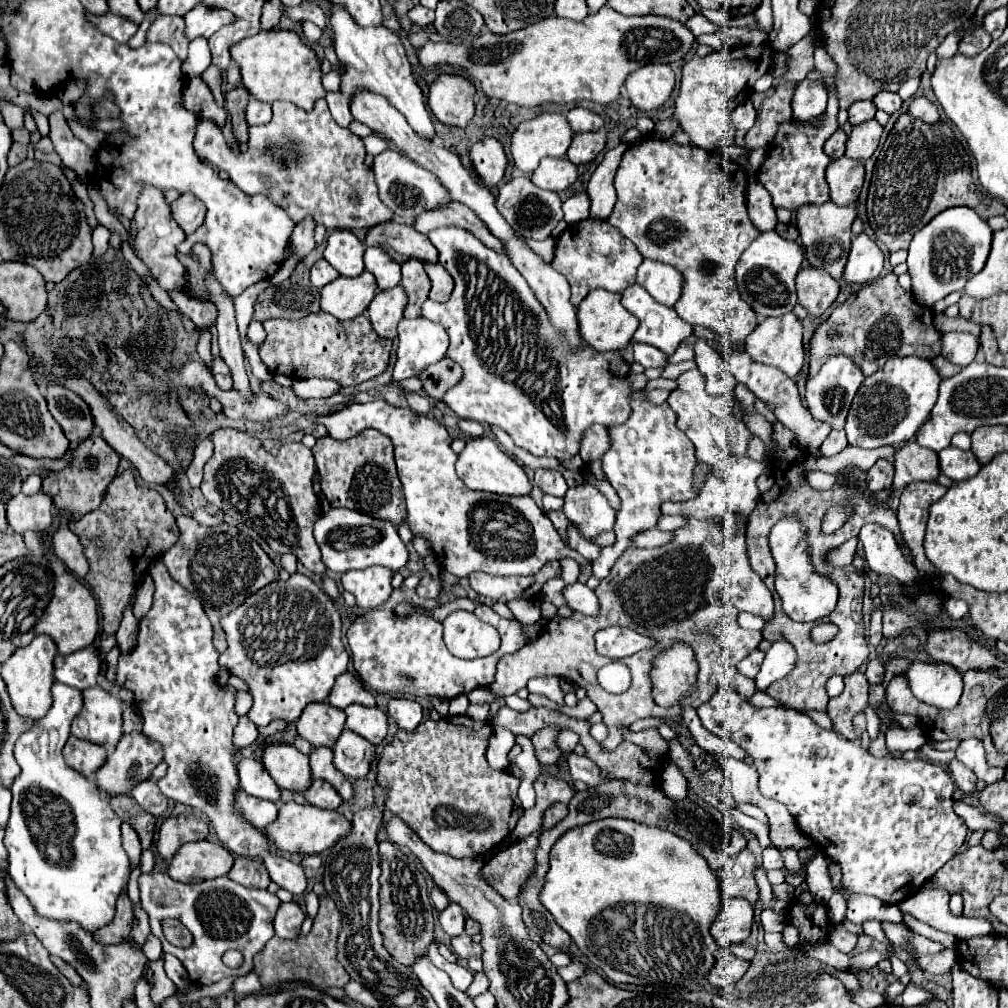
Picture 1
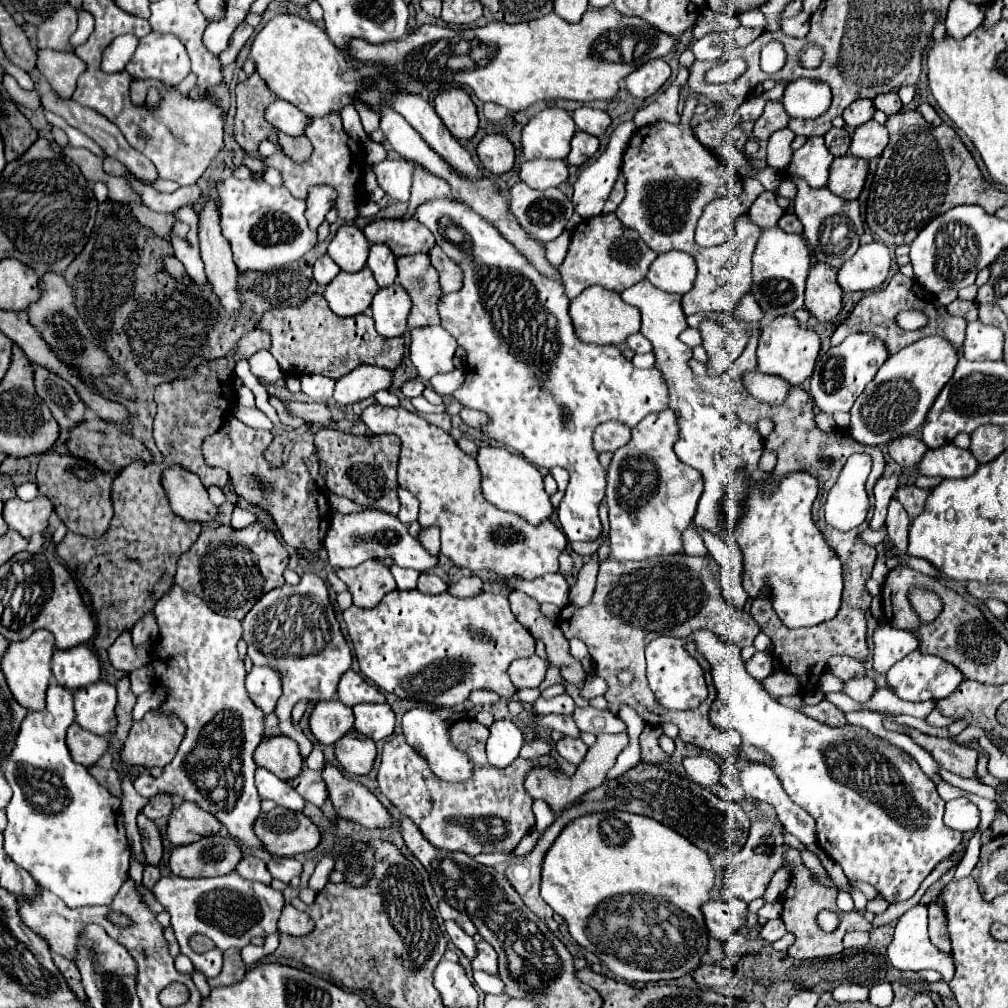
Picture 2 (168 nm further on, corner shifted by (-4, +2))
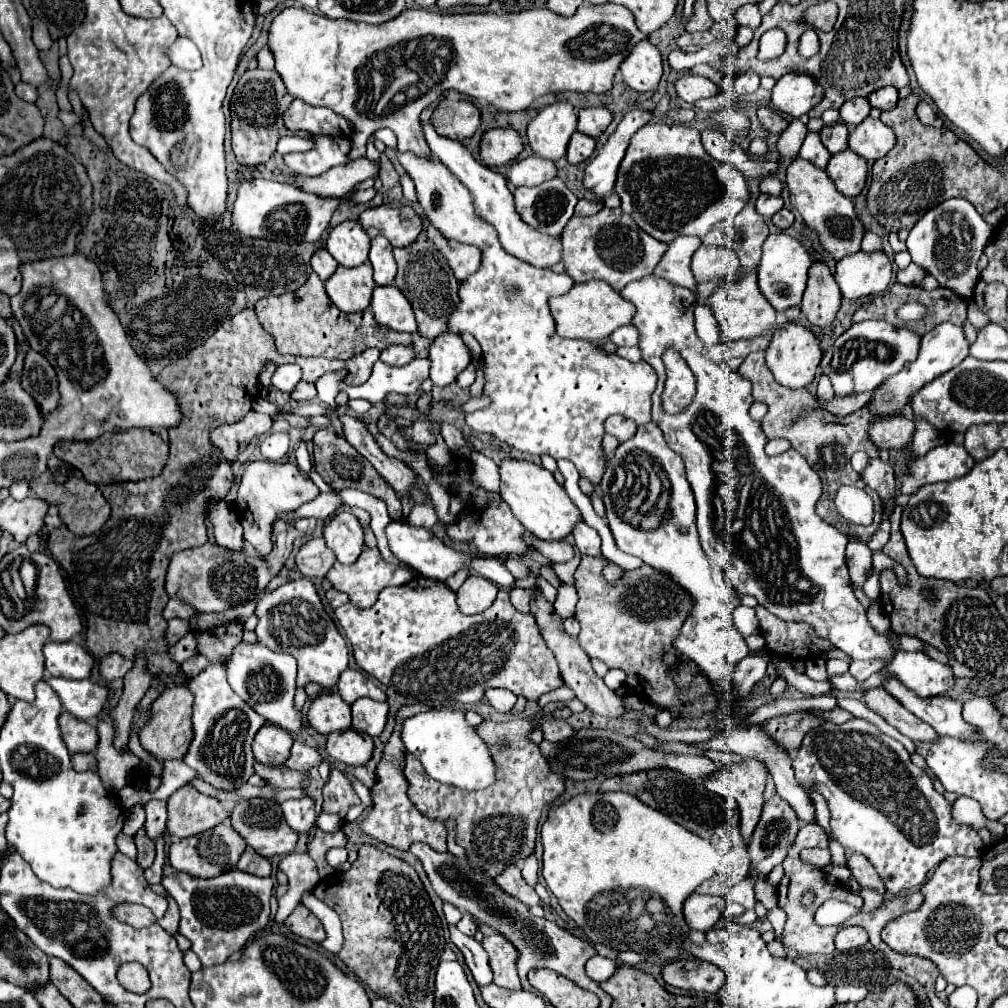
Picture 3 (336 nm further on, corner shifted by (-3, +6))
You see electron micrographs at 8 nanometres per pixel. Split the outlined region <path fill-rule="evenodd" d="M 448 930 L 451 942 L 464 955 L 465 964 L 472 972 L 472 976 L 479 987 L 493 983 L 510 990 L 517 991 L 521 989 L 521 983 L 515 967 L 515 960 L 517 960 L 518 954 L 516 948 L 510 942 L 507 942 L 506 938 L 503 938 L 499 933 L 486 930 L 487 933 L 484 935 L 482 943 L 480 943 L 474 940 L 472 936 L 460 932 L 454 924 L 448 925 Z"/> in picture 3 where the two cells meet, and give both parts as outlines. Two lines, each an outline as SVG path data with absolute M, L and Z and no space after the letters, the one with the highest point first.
M454 924L448 925L450 940L464 955L466 965L472 972L476 984L481 987L493 983L493 972L489 965L489 956L480 942L464 934Z
M486 931L481 944L489 956L493 984L510 990L520 990L521 983L515 967L518 956L516 948L499 933Z

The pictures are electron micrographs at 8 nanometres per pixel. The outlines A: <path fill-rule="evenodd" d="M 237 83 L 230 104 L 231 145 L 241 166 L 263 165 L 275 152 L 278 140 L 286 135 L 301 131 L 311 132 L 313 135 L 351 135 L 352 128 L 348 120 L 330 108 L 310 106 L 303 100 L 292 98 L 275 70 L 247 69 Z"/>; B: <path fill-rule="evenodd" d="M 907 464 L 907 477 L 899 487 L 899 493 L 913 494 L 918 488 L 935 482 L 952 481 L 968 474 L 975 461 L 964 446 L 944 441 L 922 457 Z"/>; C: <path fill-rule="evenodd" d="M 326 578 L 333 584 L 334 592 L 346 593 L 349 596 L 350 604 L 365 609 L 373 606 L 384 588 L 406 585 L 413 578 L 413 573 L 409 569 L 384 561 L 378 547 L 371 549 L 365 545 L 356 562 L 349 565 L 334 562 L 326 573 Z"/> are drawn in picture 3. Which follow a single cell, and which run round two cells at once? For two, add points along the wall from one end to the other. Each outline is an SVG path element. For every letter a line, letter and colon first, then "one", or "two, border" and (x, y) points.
A: two, border (294, 98), (281, 114), (282, 123), (294, 133)
B: one
C: one

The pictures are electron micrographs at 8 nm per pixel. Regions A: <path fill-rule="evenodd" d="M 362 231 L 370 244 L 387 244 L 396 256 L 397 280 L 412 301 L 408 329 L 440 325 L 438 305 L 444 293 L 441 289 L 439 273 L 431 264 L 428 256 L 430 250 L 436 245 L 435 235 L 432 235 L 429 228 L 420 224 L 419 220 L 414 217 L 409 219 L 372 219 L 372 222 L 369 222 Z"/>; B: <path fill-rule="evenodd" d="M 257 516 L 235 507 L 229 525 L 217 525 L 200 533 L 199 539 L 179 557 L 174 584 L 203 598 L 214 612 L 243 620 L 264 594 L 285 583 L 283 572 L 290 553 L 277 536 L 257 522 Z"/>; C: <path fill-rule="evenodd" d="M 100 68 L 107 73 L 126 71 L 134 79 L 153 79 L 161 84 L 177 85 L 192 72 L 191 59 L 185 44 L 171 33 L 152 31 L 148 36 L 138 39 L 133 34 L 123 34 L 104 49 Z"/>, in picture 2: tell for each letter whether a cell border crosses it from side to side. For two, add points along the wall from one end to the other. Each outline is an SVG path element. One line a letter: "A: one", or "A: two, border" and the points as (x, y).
A: two, border (427, 254), (417, 252), (396, 257)
B: two, border (257, 523), (254, 522), (240, 529), (229, 526)
C: two, border (140, 39), (125, 66), (126, 70)

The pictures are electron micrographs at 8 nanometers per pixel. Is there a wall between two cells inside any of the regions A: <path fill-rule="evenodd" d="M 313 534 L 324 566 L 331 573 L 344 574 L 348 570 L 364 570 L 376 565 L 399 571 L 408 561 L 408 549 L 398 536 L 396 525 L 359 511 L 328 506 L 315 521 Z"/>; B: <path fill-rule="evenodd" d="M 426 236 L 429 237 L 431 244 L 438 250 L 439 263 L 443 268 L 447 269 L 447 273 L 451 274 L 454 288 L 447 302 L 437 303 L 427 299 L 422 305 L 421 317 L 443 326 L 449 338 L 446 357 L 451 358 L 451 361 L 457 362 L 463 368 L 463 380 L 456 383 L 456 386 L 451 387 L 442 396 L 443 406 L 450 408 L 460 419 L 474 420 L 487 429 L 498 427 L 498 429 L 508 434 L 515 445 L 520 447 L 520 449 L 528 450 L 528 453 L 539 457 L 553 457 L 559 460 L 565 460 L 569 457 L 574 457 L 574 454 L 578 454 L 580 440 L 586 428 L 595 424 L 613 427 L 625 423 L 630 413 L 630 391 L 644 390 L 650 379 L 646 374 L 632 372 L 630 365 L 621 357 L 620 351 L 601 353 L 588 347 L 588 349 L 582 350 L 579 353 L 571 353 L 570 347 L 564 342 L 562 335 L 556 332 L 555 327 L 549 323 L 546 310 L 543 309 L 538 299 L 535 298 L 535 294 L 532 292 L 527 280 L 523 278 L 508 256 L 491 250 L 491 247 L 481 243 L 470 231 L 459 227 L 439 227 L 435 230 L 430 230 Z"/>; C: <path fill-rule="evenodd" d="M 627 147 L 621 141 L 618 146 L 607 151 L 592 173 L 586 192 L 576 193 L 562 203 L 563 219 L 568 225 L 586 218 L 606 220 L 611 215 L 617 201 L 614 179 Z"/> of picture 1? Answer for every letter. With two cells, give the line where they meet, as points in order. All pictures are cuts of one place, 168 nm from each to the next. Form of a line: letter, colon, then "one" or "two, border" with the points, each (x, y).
A: one
B: one
C: two, border (584, 192), (589, 200), (588, 215), (590, 217)

